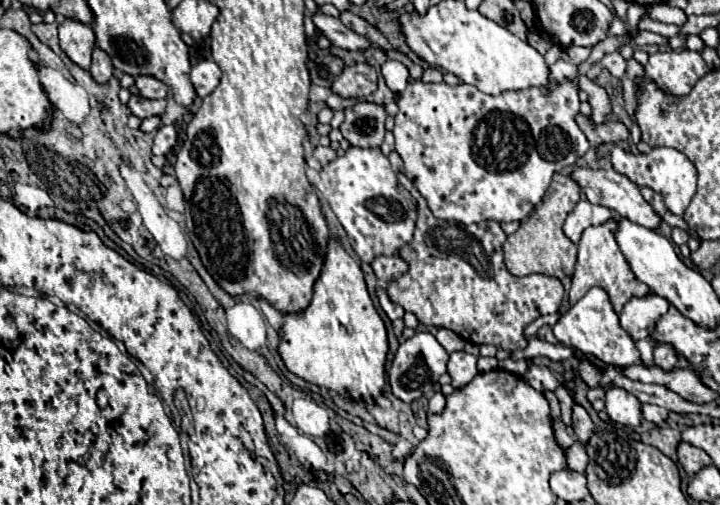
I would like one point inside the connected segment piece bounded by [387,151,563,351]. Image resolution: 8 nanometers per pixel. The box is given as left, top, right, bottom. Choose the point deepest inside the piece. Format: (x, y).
(457, 279)

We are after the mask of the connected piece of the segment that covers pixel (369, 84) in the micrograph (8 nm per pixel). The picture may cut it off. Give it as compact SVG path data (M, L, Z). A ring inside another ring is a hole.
M358 65L345 67L343 73L333 81L331 89L341 97L366 97L377 89L377 82L370 81Z

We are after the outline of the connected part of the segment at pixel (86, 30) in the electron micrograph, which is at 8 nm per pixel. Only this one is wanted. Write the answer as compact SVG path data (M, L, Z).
M63 19L59 23L59 43L71 61L75 61L83 69L89 69L91 51L95 45L91 25L73 19Z

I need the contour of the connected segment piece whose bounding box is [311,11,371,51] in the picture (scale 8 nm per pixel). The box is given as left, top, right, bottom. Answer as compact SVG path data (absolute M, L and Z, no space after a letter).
M317 11L311 19L313 19L315 27L317 27L333 45L337 45L337 47L341 47L341 49L355 51L355 49L369 49L369 47L371 47L371 43L369 43L365 37L353 33L351 29L347 29L347 27L345 27L339 19L335 19L335 17L329 17L329 15L323 15L323 13Z

